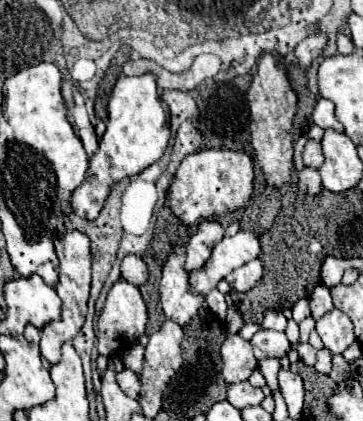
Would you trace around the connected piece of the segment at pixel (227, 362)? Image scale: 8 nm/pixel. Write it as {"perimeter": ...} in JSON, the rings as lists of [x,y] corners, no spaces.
{"perimeter":[[[229,335],[225,339],[225,343],[221,345],[221,359],[221,375],[227,385],[247,381],[249,375],[257,369],[257,359],[253,355],[251,343],[245,341],[241,335]]]}

